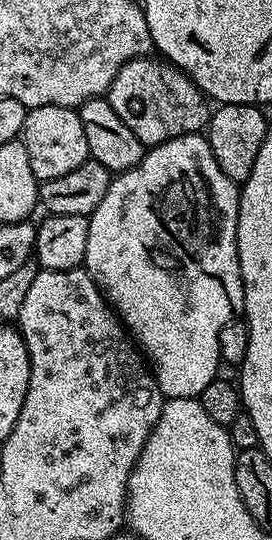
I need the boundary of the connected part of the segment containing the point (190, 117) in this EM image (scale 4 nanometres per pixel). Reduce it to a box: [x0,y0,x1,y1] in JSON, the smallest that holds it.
[108,56,212,148]

